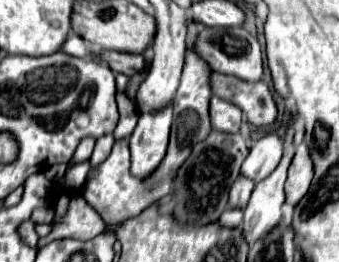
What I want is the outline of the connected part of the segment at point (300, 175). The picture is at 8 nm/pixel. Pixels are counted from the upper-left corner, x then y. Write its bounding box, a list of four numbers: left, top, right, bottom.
[286,143,312,205]

